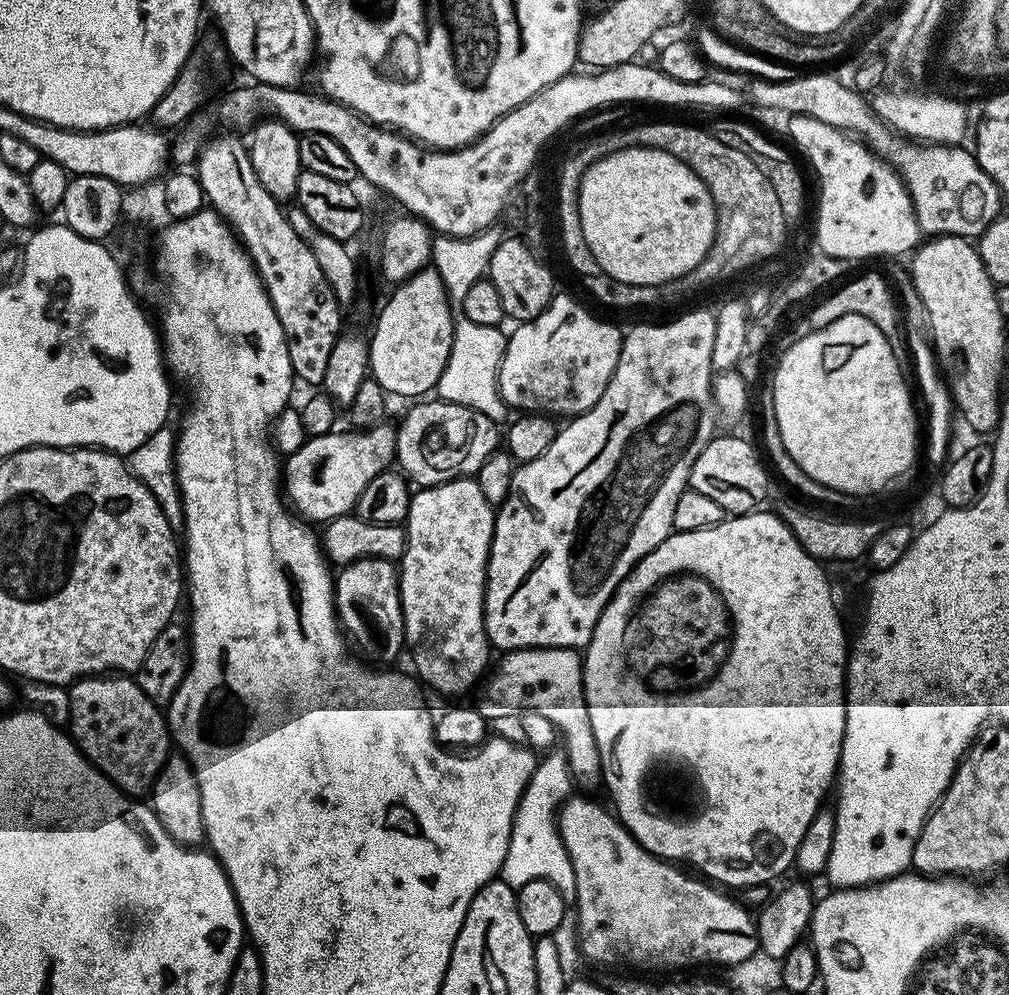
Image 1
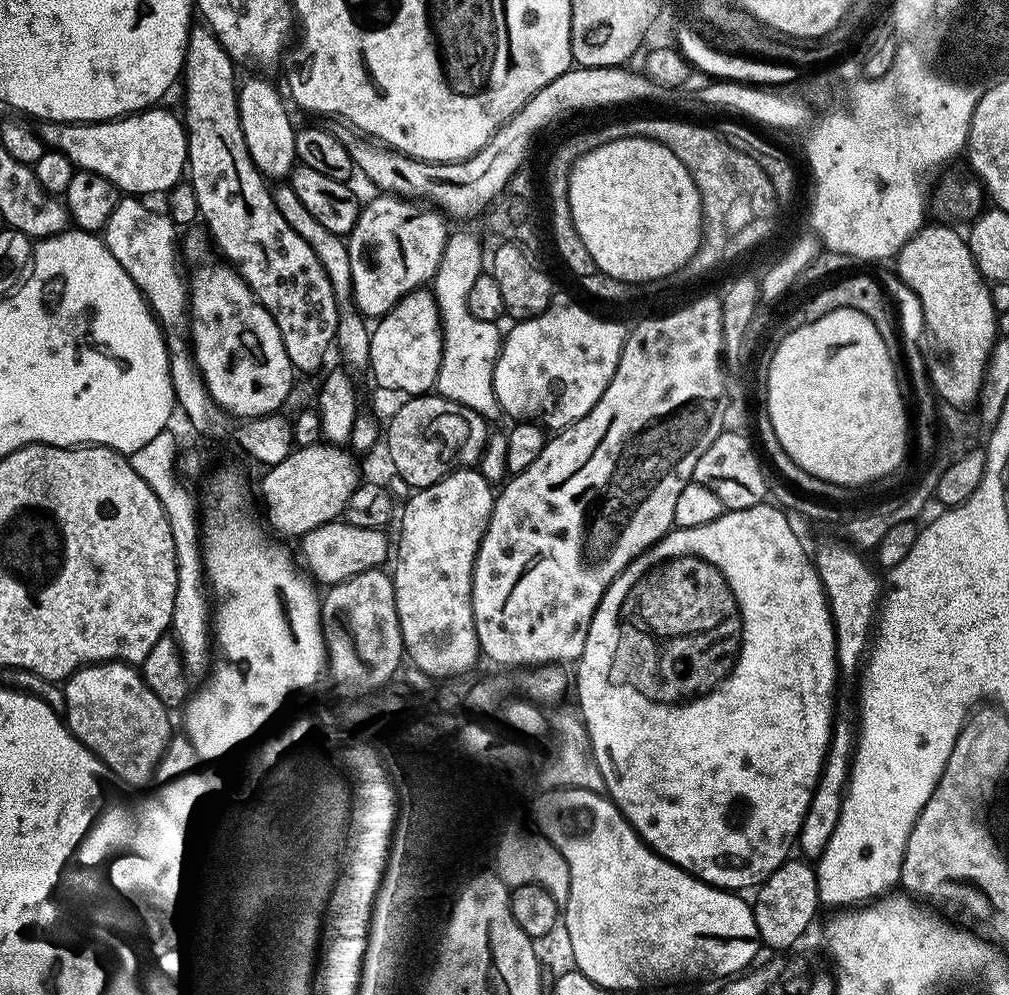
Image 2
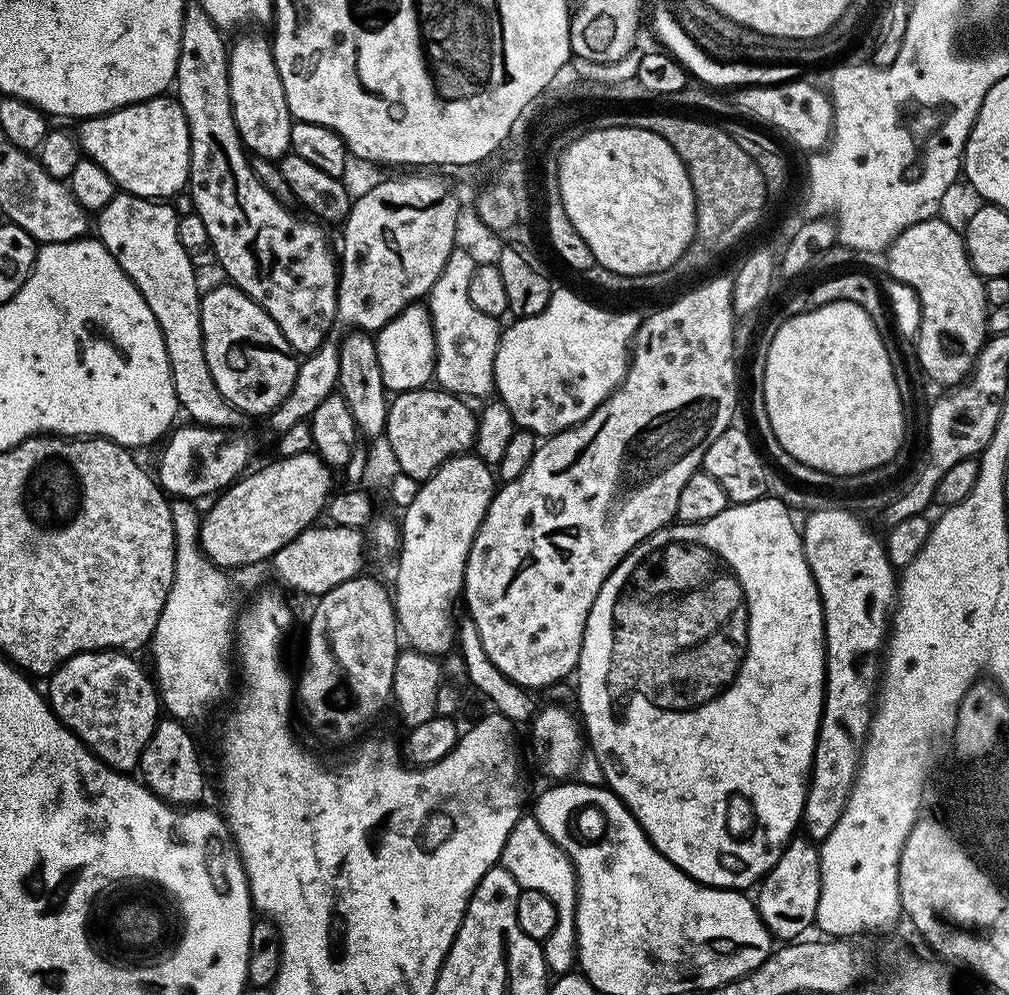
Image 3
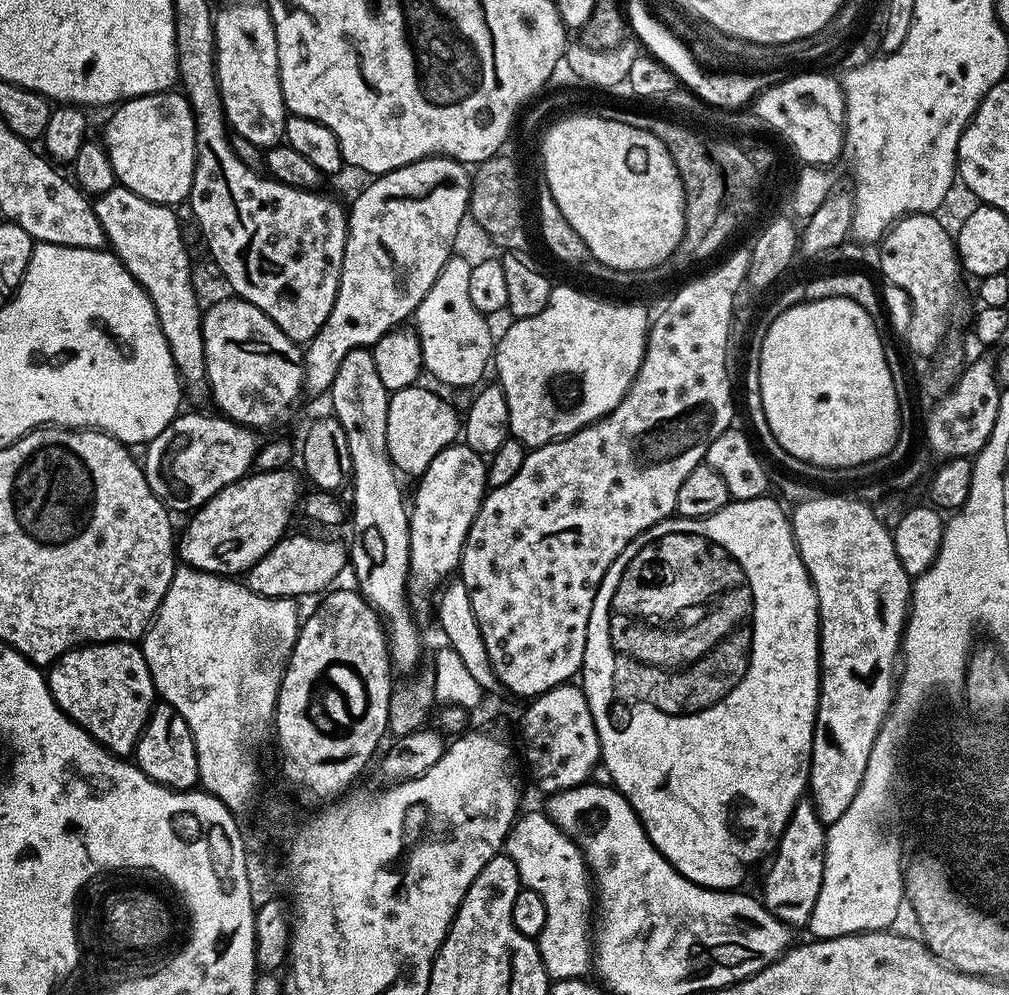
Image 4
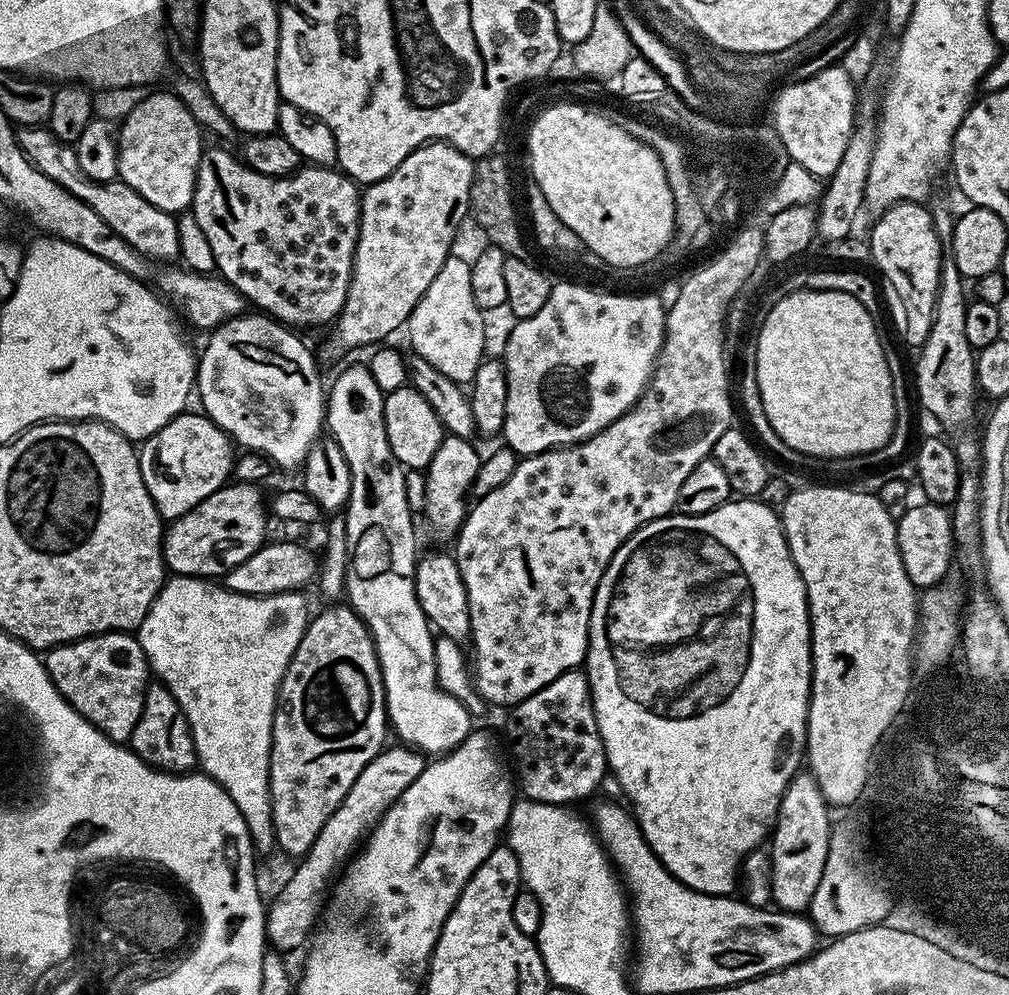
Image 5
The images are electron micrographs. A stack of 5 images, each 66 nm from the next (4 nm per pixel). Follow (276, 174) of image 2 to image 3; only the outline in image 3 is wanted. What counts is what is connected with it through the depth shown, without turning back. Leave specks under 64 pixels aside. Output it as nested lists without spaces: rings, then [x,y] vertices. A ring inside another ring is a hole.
[[[252,30],[247,34],[237,35],[240,37],[230,44],[228,77],[232,113],[240,142],[245,149],[253,156],[279,162],[289,155],[292,146],[290,130],[294,121],[288,109],[286,94],[282,90],[282,78],[272,57],[269,37],[259,36],[256,32],[259,31]]]

